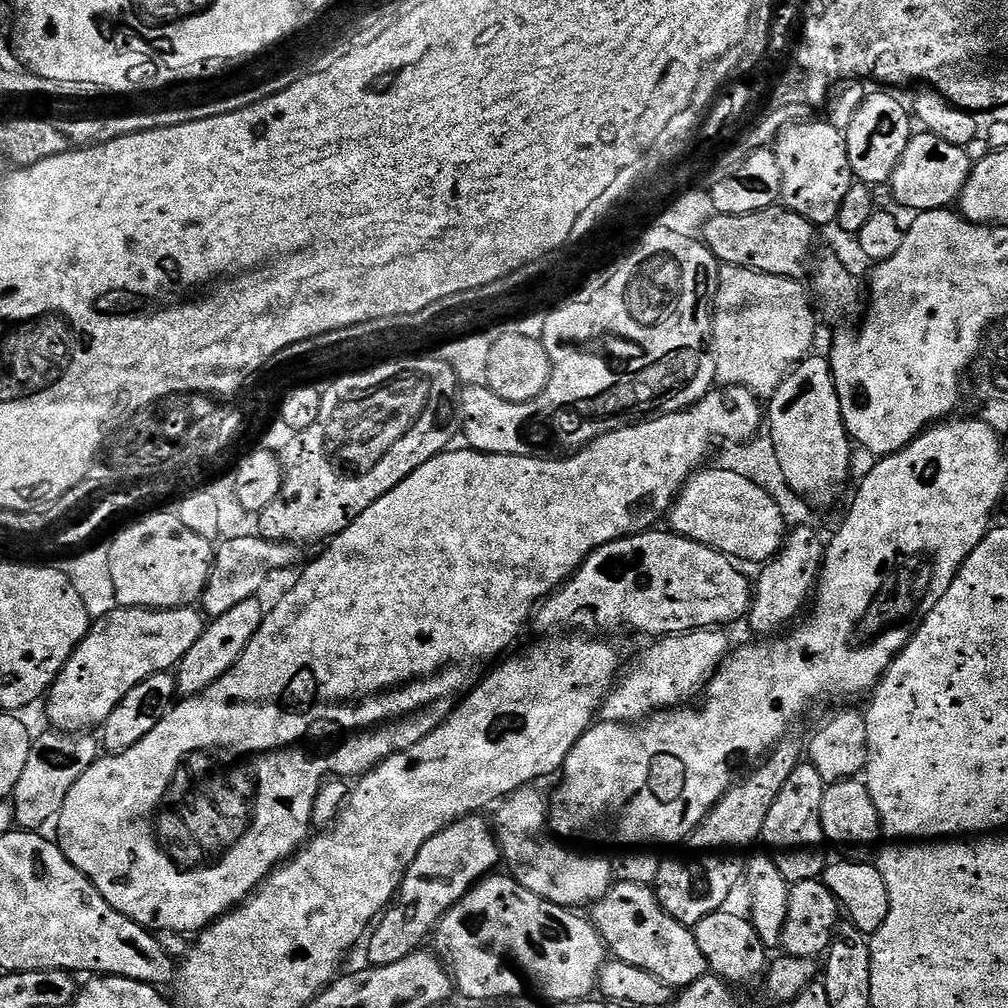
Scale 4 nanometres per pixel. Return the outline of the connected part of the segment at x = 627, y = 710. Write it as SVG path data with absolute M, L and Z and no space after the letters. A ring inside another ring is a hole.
M702 628L698 632L682 632L657 639L644 652L632 669L619 677L602 709L604 720L639 722L657 710L667 710L683 705L687 696L701 691L712 679L721 660L728 655L730 645L724 630Z

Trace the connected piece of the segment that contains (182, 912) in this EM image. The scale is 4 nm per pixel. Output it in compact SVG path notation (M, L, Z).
M729 384L727 386L713 387L711 392L706 393L696 404L683 412L671 412L665 416L653 416L647 420L642 420L639 424L627 424L625 428L602 434L591 444L581 448L579 452L573 452L572 455L563 458L543 460L533 456L488 454L487 452L474 452L467 446L461 446L457 452L445 450L438 453L434 458L430 458L430 462L418 466L418 470L414 470L414 474L410 474L402 482L398 482L398 486L394 486L394 490L390 490L390 494L378 498L378 502L374 502L374 506L370 506L370 510L358 514L358 518L354 518L354 522L350 526L346 526L346 530L342 530L327 541L326 547L328 549L317 560L310 561L308 569L297 578L296 585L273 608L269 607L265 611L262 626L258 626L258 634L254 634L254 638L250 638L250 646L246 646L242 658L238 658L235 666L230 670L226 670L226 674L222 674L222 678L218 678L218 682L214 682L209 688L199 692L197 696L183 697L179 702L173 704L172 709L162 718L162 722L158 722L158 726L154 726L154 730L150 730L150 734L146 734L146 738L142 738L142 742L130 746L130 750L125 752L101 755L88 767L86 774L82 774L82 778L78 778L78 782L74 782L74 787L71 788L70 794L66 794L66 802L62 806L59 817L54 824L54 829L56 828L55 839L66 854L66 858L83 876L94 881L97 890L102 894L102 898L106 898L106 902L110 902L110 906L114 906L114 910L126 914L126 918L138 922L143 928L147 928L156 934L165 934L164 932L192 932L191 934L199 934L203 932L205 928L209 928L221 916L245 903L248 897L253 895L256 889L272 875L277 865L295 856L308 843L310 833L314 828L312 815L314 814L315 799L318 798L319 790L326 780L329 778L349 778L348 776L359 778L371 772L373 768L377 768L388 756L393 756L396 752L401 752L418 742L422 742L422 738L426 738L426 734L433 732L448 717L453 708L460 703L461 699L480 683L486 670L491 669L505 655L503 652L519 638L520 631L527 624L530 624L538 605L547 600L556 589L563 586L580 569L580 563L591 552L598 550L598 546L606 546L606 542L614 542L618 538L626 538L639 532L655 529L659 525L656 523L667 517L672 505L676 502L677 496L680 495L684 483L705 463L703 460L708 456L708 436L712 440L726 440L725 442L729 445L743 445L745 442L751 441L761 431L765 420L766 412L758 397L748 388Z

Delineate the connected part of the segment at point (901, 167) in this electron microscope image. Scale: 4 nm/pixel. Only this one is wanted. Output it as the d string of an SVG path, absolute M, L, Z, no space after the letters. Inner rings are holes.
M917 131L906 146L906 154L902 154L898 166L894 166L890 181L893 201L909 208L912 214L955 205L972 173L974 160L968 154L968 148L954 146L954 142L946 142L946 138L938 138L938 134Z

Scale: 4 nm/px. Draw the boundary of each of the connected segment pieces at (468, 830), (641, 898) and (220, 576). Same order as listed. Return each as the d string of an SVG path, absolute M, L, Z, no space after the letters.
M480 814L462 818L446 830L434 834L434 838L430 838L430 842L418 850L410 870L400 883L398 903L379 917L375 925L376 933L374 928L367 937L369 965L377 968L390 966L394 962L402 962L402 958L417 951L421 947L420 940L427 936L429 939L443 916L475 884L485 879L495 869L492 868L495 864L501 863L500 846L493 825L489 821L488 825L484 818Z
M613 883L606 898L591 909L590 920L615 959L654 974L654 978L673 990L688 988L709 975L708 959L698 950L693 929L670 918L655 891L647 884Z
M258 534L252 536L232 536L221 539L215 545L212 557L212 569L210 578L204 587L202 597L202 611L205 617L215 618L226 614L238 602L259 597L260 587L271 578L275 572L283 568L292 568L300 560L301 549L295 544L286 542L274 542L262 538Z

